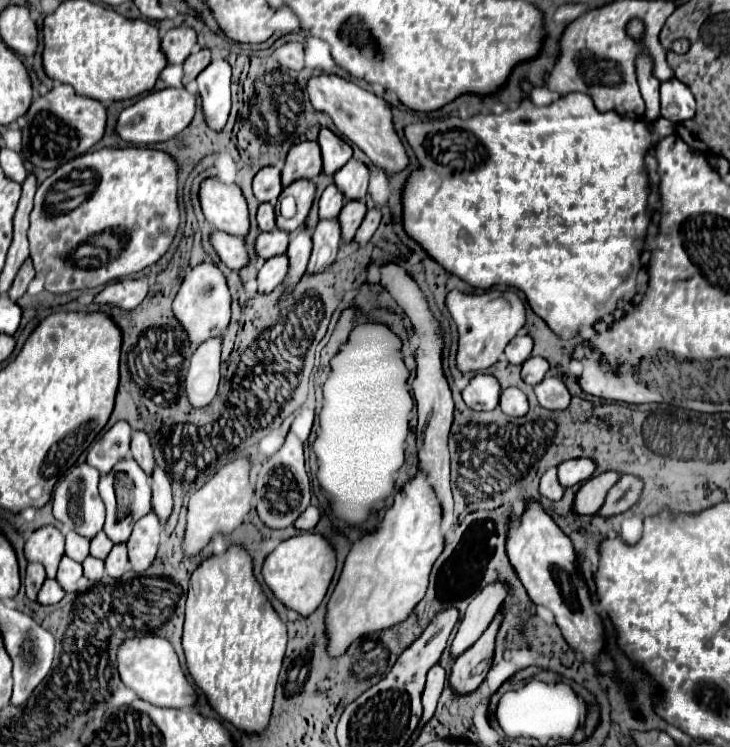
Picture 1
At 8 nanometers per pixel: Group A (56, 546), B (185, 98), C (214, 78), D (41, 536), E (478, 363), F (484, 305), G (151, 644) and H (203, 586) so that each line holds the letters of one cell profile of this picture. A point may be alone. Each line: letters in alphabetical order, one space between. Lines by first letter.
A D
B
C
E F
G
H

